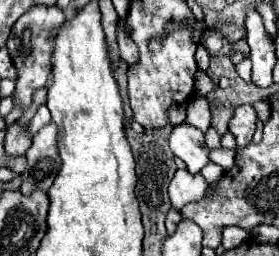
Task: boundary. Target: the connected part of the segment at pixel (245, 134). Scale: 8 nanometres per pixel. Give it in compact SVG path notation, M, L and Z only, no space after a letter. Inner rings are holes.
M251 104L239 106L235 110L235 114L229 122L229 132L233 132L237 138L237 150L251 140L251 136L255 132L255 122L257 122L257 112Z

